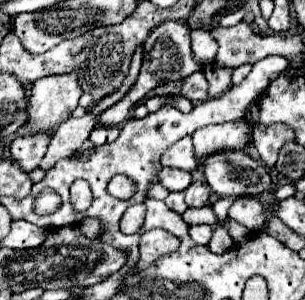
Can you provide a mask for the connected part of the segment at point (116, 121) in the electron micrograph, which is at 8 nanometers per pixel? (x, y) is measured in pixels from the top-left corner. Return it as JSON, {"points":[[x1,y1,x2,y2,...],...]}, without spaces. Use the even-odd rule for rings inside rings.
{"points":[[164,22,160,24,156,30,152,30,152,34,146,38,144,42,144,62,142,62,142,70,140,76,136,80,136,84,132,86,132,92,128,92,128,96,124,96,124,100,120,104,114,104,112,108,108,108,102,116,100,116,100,124,102,126,120,126,124,120,128,120,128,112,156,86,166,84,166,82,174,82,174,80,184,80,194,72,200,72,204,66,198,58,194,58,192,48,190,48,190,28,182,22]]}

